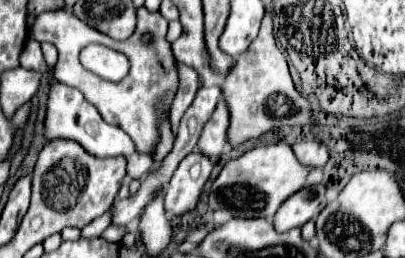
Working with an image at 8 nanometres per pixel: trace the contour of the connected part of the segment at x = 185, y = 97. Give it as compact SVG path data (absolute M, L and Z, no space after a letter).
M179 64L179 68L181 68L181 86L179 86L179 92L175 94L171 114L169 114L173 136L177 134L177 126L179 126L179 120L183 116L185 108L189 108L189 104L193 102L197 90L199 90L199 76L193 70L189 70L185 64Z

